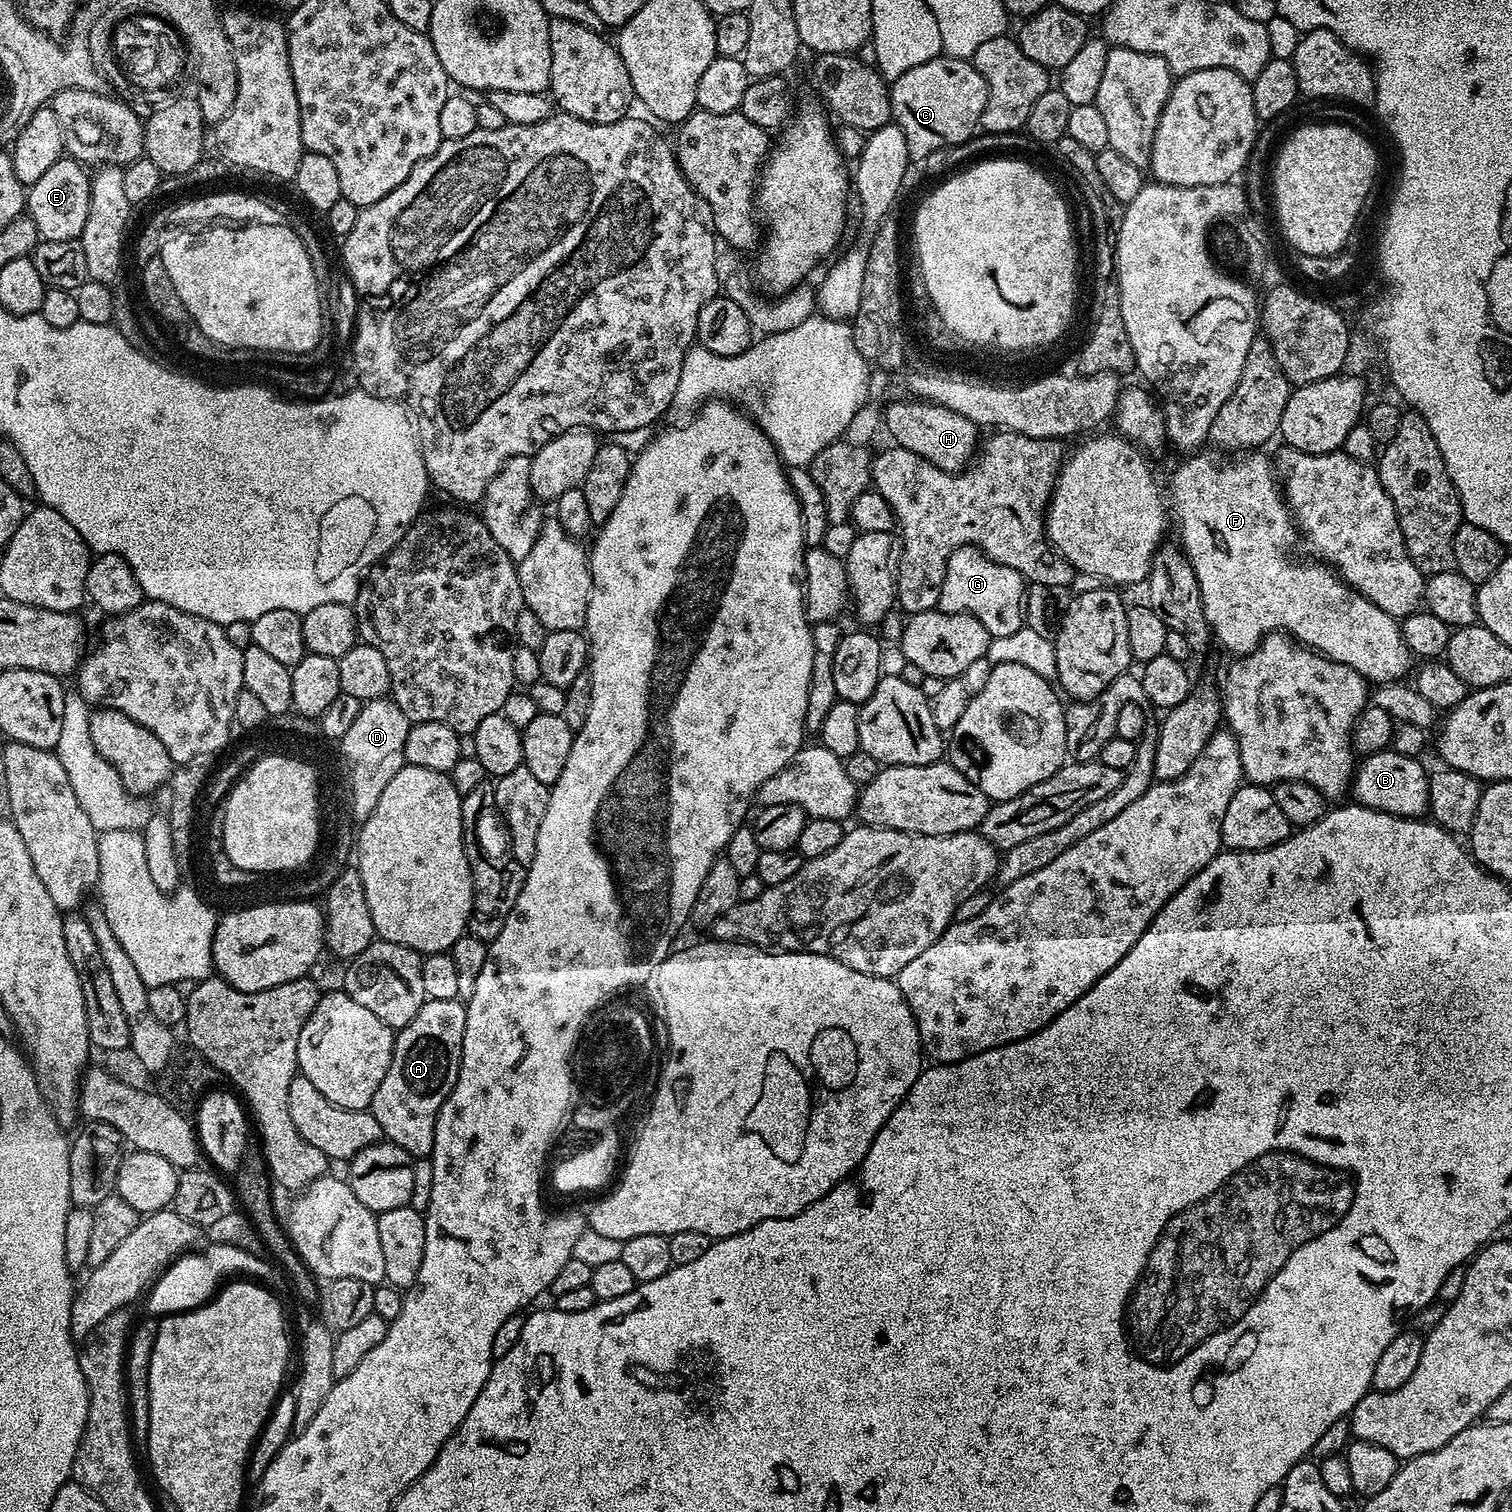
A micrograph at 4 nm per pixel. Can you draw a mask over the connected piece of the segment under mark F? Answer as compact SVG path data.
M1248 450L1245 451L1243 454L1236 454L1233 460L1219 460L1216 456L1196 456L1200 454L1192 454L1189 460L1184 460L1181 462L1180 465L1177 466L1176 469L1172 472L1172 481L1168 484L1168 500L1172 503L1172 516L1176 519L1176 532L1180 535L1180 540L1178 539L1179 547L1184 549L1184 555L1187 556L1188 561L1190 562L1190 566L1194 570L1194 574L1198 578L1198 590L1200 591L1200 597L1202 598L1202 610L1204 611L1204 617L1206 618L1206 622L1208 623L1208 630L1213 641L1216 640L1218 643L1221 644L1222 647L1225 648L1228 652L1236 652L1232 653L1235 654L1237 657L1245 656L1248 652L1253 652L1258 645L1260 645L1261 640L1264 639L1265 635L1270 632L1283 632L1285 634L1290 634L1292 639L1300 641L1301 644L1304 645L1305 648L1310 648L1314 652L1319 652L1323 655L1328 656L1334 662L1338 662L1339 664L1345 664L1346 666L1350 666L1352 669L1356 671L1359 676L1364 677L1365 680L1371 682L1373 685L1379 686L1382 684L1391 684L1393 682L1400 682L1405 679L1404 676L1413 671L1414 668L1414 657L1412 655L1412 651L1408 649L1406 646L1406 642L1402 638L1402 634L1400 633L1400 624L1398 623L1397 617L1391 616L1390 614L1386 614L1386 610L1382 610L1375 604L1374 602L1365 598L1363 593L1359 592L1357 588L1353 588L1352 585L1347 584L1345 580L1340 576L1340 573L1336 571L1335 568L1329 566L1327 563L1324 562L1315 562L1316 564L1307 564L1304 560L1291 560L1288 557L1288 547L1291 546L1292 543L1295 542L1296 536L1298 540L1298 529L1296 527L1296 522L1292 514L1291 508L1288 506L1288 501L1284 499L1282 495L1282 485L1278 479L1277 473L1274 471L1274 464L1271 459L1268 460L1264 457L1265 453L1260 450Z

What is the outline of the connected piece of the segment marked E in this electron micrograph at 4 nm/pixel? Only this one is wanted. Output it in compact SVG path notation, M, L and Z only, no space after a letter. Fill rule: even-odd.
M61 158L38 178L26 192L26 215L34 222L40 240L66 242L79 240L86 226L86 214L90 214L90 172L76 159Z

